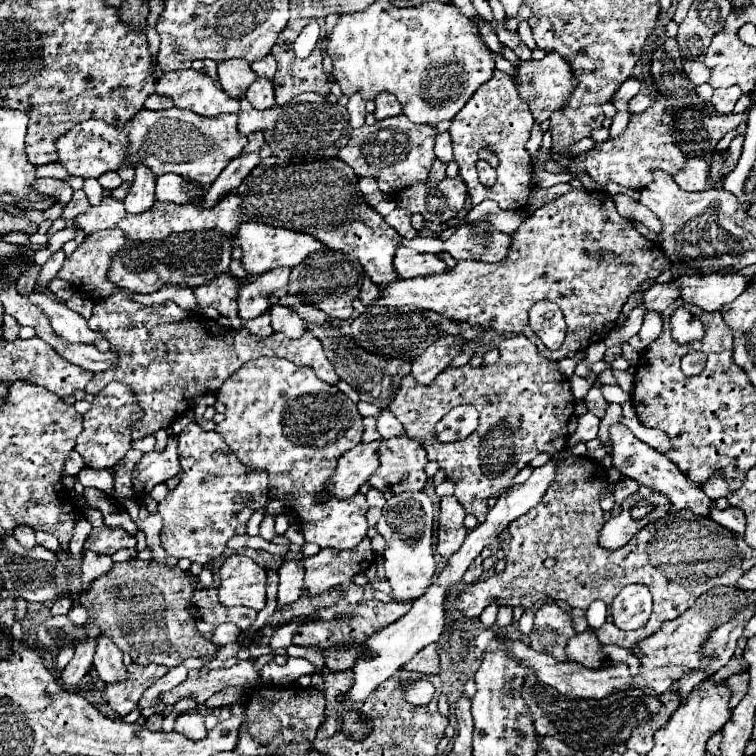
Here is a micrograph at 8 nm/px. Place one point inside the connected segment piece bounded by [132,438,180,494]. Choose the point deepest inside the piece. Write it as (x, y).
(155, 467)

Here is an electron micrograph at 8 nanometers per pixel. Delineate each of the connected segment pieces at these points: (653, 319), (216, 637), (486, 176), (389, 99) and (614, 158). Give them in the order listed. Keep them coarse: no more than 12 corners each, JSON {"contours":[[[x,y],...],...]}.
{"contours":[[[648,312],[636,350],[644,352],[662,332],[662,314]],[[220,624],[212,634],[216,646],[236,642],[238,628]],[[478,160],[479,181],[489,188],[496,183],[496,170]],[[388,92],[378,94],[376,120],[402,114],[400,104]],[[662,102],[632,114],[620,136],[586,152],[600,186],[640,190],[686,156]]]}

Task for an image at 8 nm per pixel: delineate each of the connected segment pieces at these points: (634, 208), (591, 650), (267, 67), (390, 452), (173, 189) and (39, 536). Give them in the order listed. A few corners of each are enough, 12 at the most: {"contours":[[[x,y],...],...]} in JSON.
{"contours":[[[626,194],[612,200],[622,216],[644,222],[662,234],[662,222],[644,204]],[[594,630],[568,638],[570,662],[584,668],[598,668],[602,644]],[[268,54],[252,64],[258,76],[272,80],[276,60]],[[408,434],[382,440],[370,488],[402,494],[428,482],[426,450]],[[178,174],[156,178],[156,200],[190,204],[188,180]],[[36,532],[36,544],[50,552],[60,550],[56,536]]]}

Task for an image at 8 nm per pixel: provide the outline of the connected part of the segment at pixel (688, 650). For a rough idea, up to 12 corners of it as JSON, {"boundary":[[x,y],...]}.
{"boundary":[[736,586],[704,592],[628,648],[642,668],[694,670],[712,628],[746,606]]}

